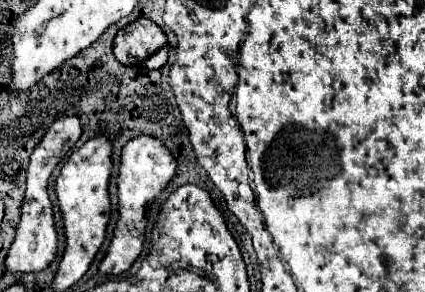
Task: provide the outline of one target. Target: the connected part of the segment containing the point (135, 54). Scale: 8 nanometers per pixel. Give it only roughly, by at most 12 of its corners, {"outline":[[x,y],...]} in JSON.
{"outline":[[145,17],[119,29],[113,53],[123,65],[143,65],[165,33]]}

